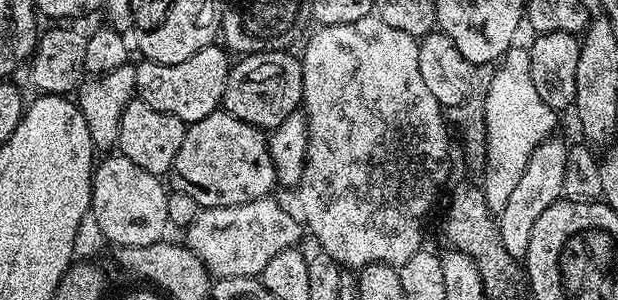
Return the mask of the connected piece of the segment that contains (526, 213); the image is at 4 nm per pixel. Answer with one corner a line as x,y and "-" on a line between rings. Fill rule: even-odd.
559,137
546,139
530,156
530,164
526,164
526,172
522,172
522,180
514,187
510,200
498,211
498,225
502,244
506,252
517,260
527,259
530,248
530,232
534,232
534,224
538,224
538,216
550,208
550,204
561,201
564,189
562,176
566,176
566,156
568,146
560,143

